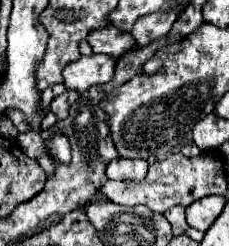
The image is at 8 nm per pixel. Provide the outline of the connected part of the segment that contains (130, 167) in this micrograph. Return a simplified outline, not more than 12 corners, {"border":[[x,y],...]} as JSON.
{"border":[[116,158],[106,168],[110,180],[142,182],[146,160]]}

